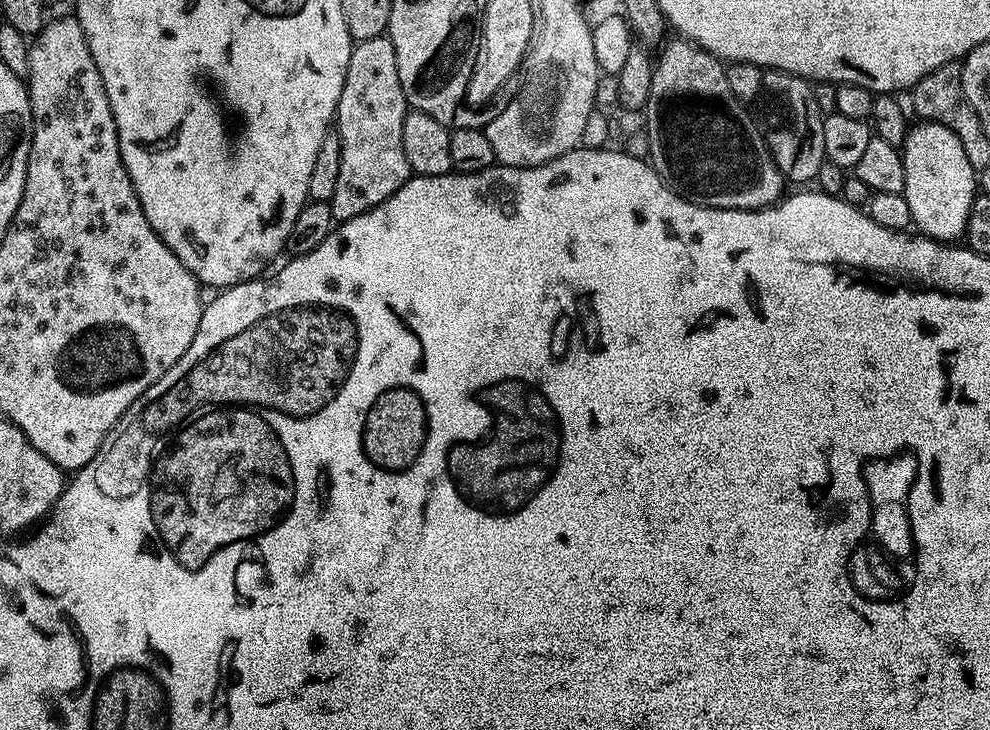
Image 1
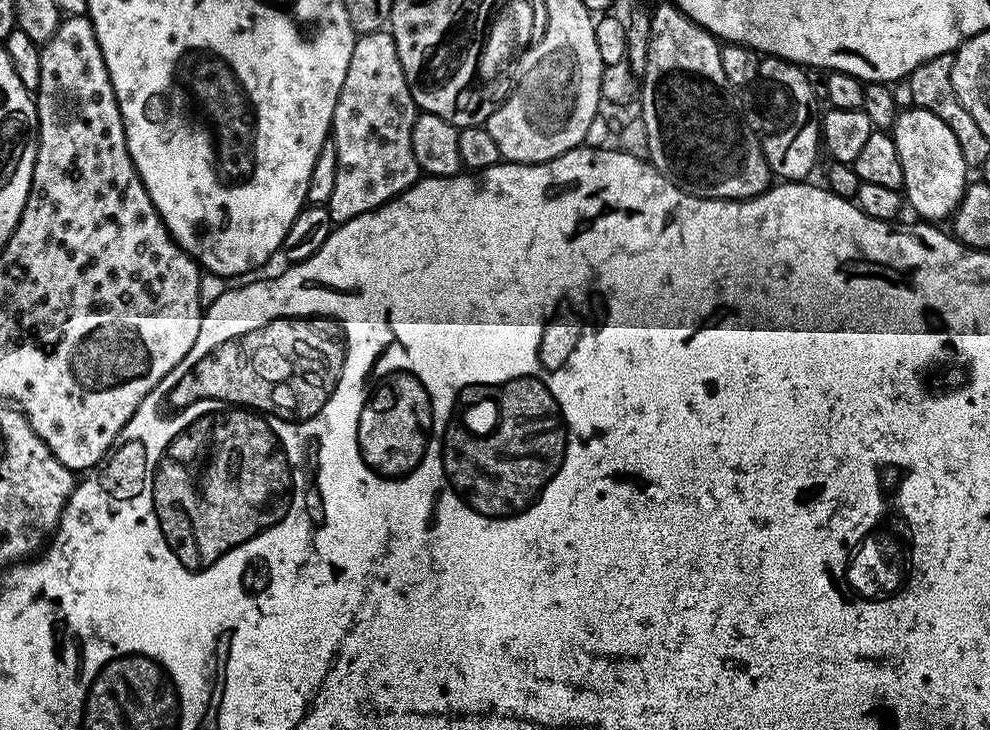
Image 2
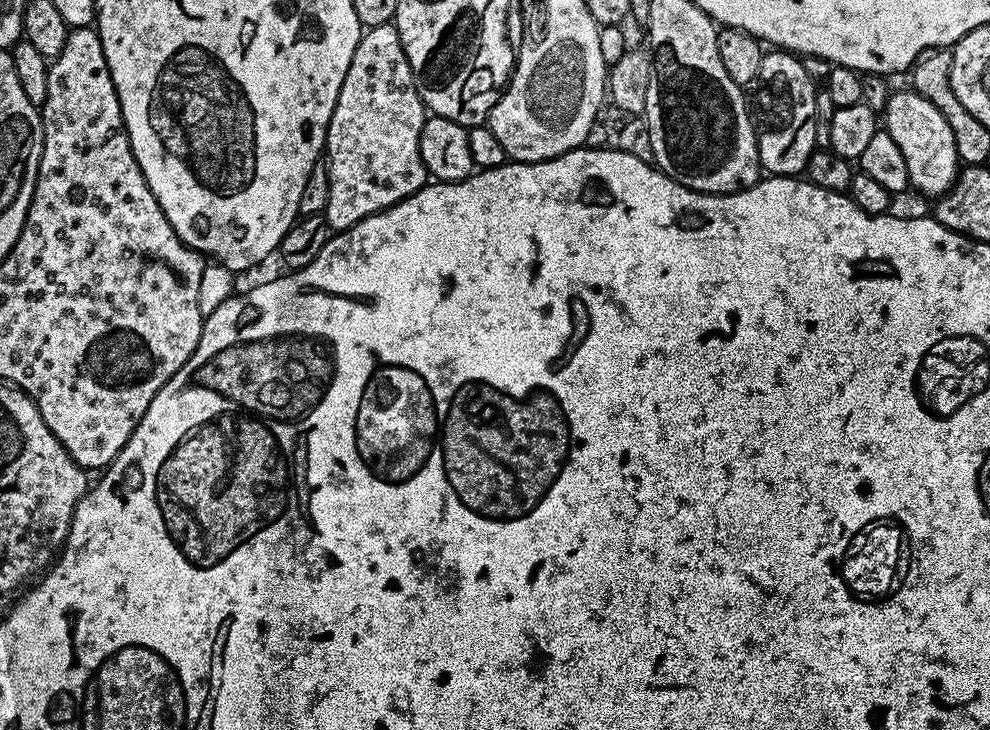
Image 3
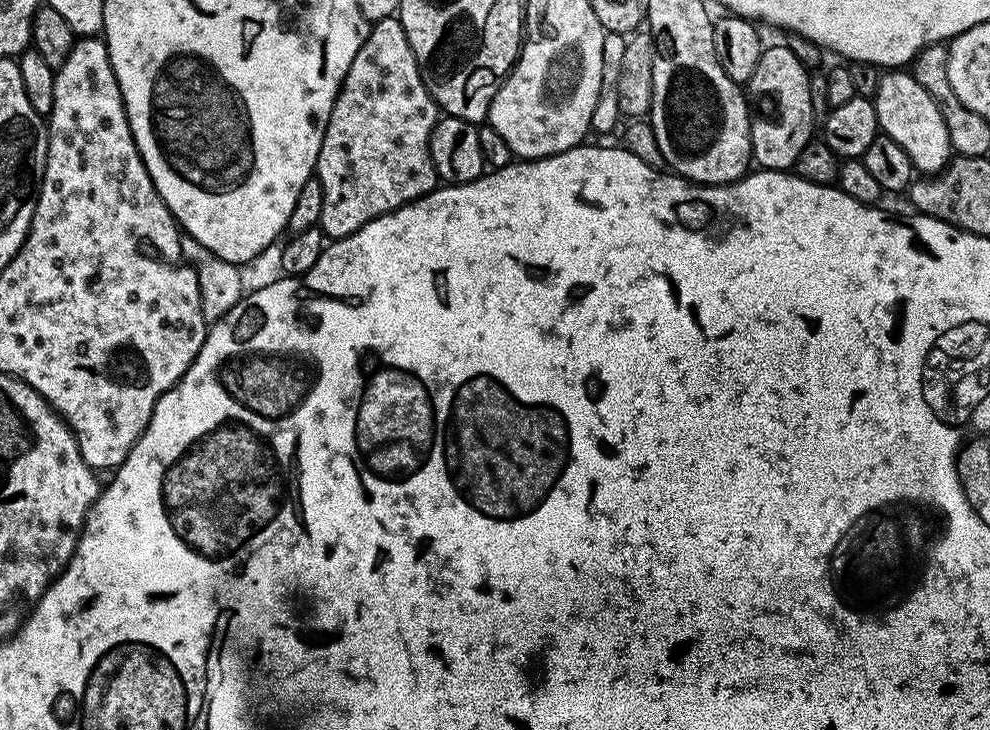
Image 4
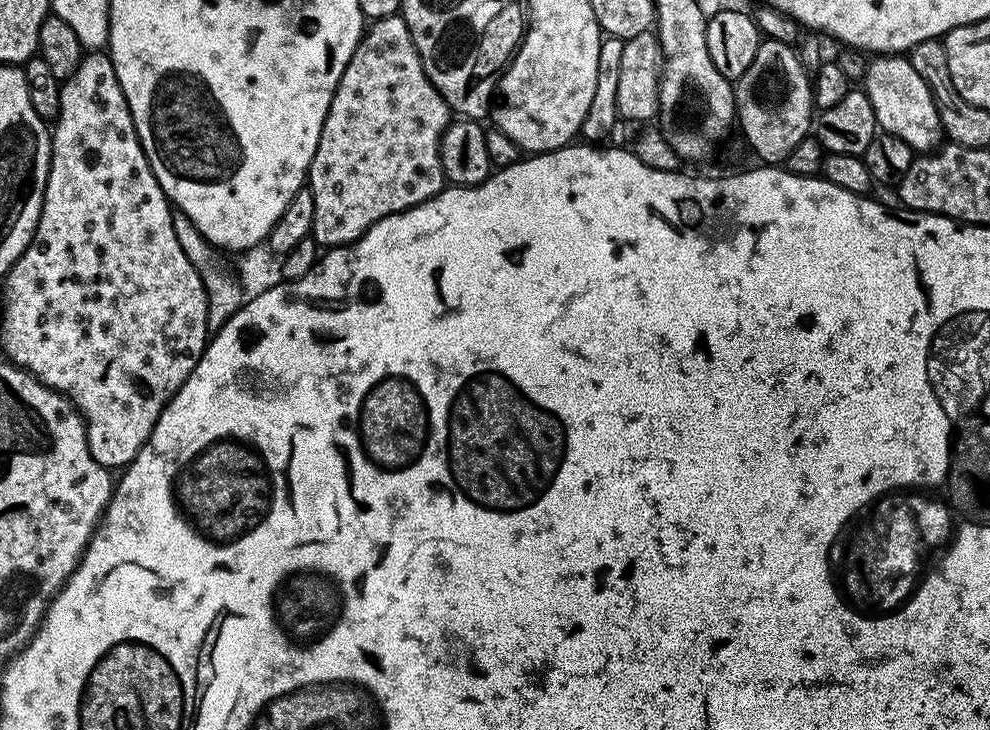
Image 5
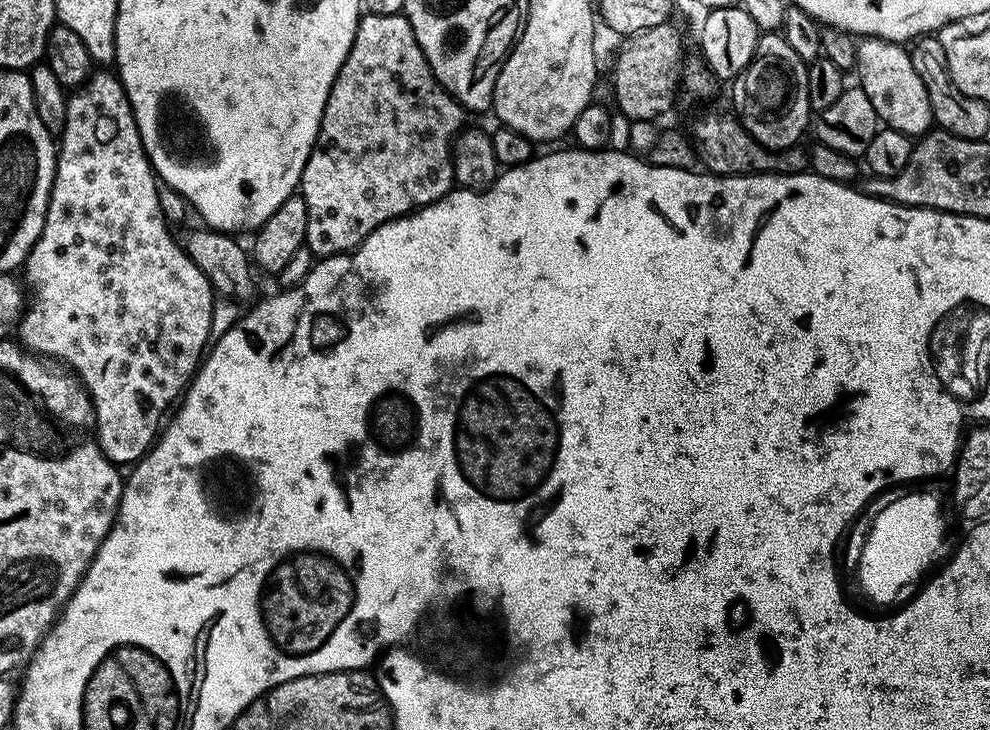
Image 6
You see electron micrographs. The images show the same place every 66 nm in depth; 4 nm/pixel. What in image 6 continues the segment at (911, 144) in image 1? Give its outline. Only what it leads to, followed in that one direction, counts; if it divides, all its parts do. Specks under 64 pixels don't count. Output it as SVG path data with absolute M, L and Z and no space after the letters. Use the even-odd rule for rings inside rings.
M875 38L861 39L856 45L854 72L860 75L858 86L866 98L870 98L877 117L887 127L913 138L923 136L933 127L932 107L926 86L922 86L922 78L918 78L918 70L914 70L911 51L903 43Z

